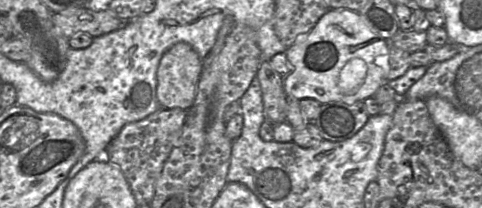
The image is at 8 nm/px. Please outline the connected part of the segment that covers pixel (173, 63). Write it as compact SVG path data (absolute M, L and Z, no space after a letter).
M188 43L170 47L161 57L156 73L160 108L191 108L203 69L202 58Z

